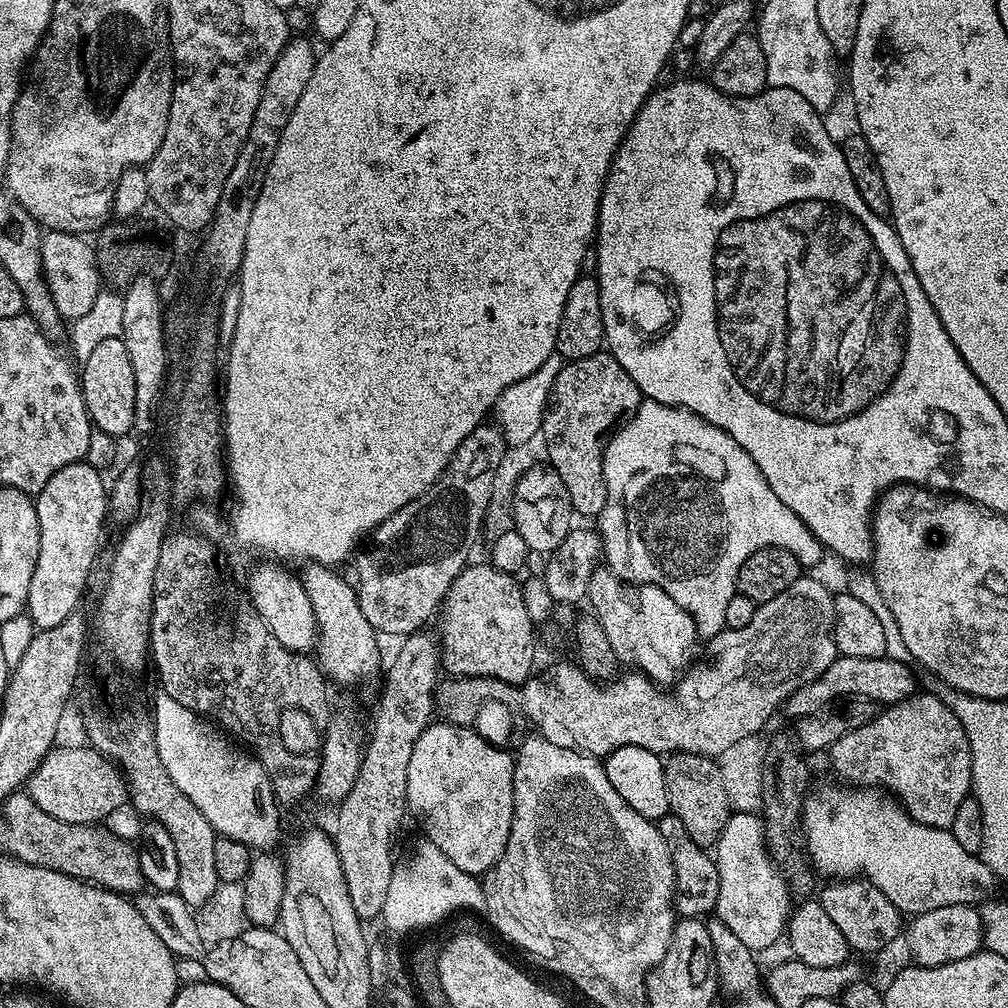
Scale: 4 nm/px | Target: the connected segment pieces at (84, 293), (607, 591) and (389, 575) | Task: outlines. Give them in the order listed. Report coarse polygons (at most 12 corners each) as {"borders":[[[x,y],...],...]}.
{"borders":[[[75,232],[43,233],[42,270],[73,322],[102,289],[96,250]],[[613,572],[586,600],[621,665],[657,686],[693,663],[696,624],[660,585]],[[481,424],[355,557],[377,633],[441,611],[481,539],[499,427]]]}

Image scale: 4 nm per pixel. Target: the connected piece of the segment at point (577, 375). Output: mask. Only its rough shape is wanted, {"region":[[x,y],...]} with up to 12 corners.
{"region":[[607,350],[567,361],[540,433],[577,517],[606,506],[606,437],[636,413]]}

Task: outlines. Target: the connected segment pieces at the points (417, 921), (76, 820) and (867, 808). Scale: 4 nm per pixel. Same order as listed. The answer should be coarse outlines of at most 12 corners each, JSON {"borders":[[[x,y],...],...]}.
{"borders":[[[424,838],[393,871],[382,921],[416,932],[484,908],[484,884]],[[55,745],[28,796],[71,824],[127,801],[120,770],[92,747]],[[867,786],[805,799],[810,864],[902,914],[998,887],[947,828]]]}

